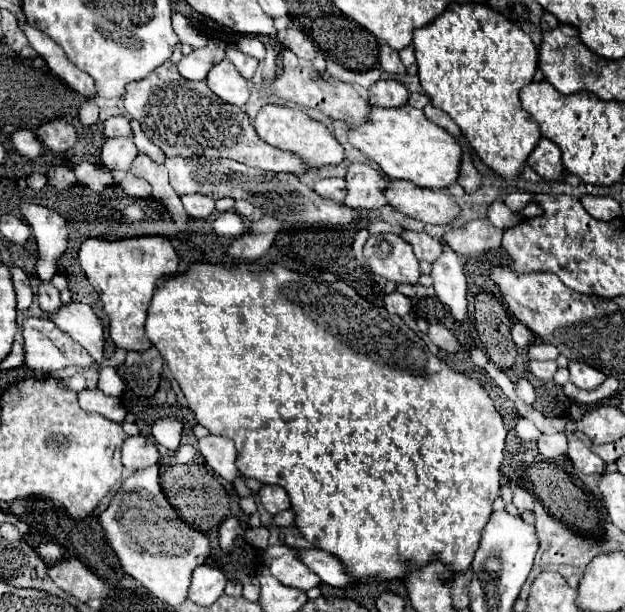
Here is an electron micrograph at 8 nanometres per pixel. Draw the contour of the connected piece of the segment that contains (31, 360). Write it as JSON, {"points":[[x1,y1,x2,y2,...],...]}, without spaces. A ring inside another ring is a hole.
{"points":[[26,318,22,324,26,364,32,370,58,370,64,366,94,366,92,356,62,334,48,318]]}

